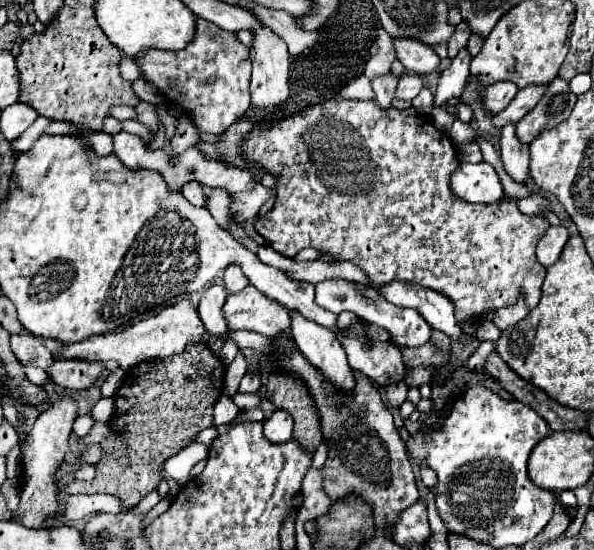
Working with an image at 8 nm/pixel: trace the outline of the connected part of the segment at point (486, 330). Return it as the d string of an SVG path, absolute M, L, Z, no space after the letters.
M482 320L482 322L478 324L478 330L476 330L476 338L478 338L480 342L484 342L484 340L490 340L490 342L492 342L492 346L494 346L494 350L496 350L496 342L498 342L498 336L500 336L500 332L496 330L496 326L494 326L490 320Z

